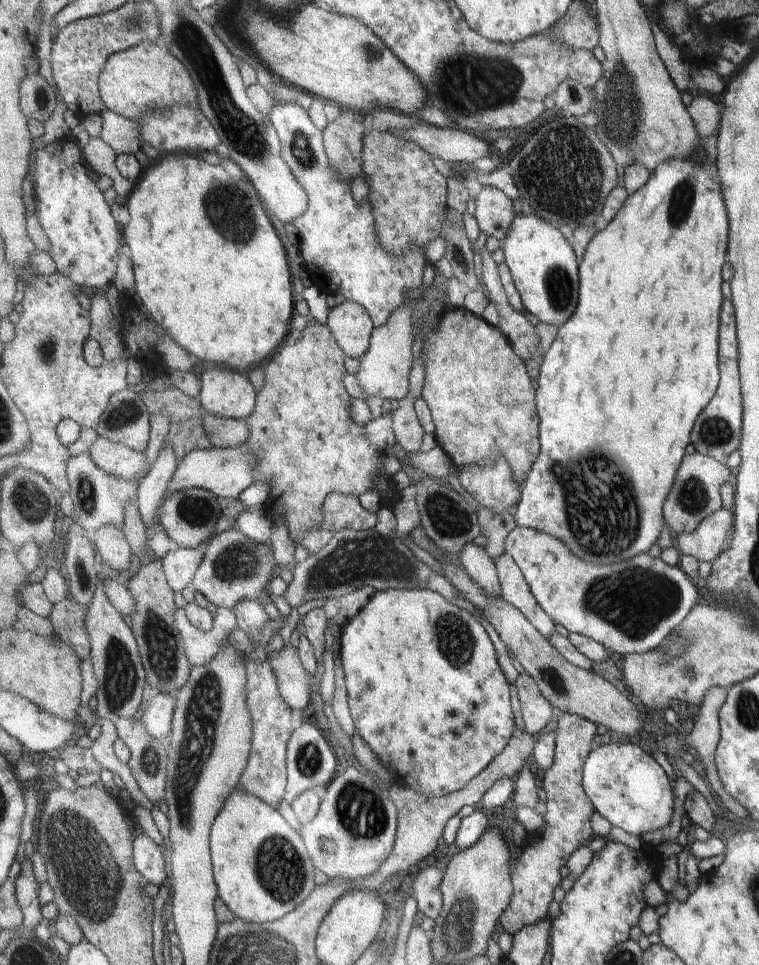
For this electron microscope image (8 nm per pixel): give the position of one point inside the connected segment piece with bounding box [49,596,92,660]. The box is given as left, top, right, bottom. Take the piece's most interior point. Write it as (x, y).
(69, 617)

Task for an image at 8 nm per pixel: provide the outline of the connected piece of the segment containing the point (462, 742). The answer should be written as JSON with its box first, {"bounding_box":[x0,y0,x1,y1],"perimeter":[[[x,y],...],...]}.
{"bounding_box":[341,589,516,798],"perimeter":[[[387,589],[376,591],[359,613],[341,627],[342,663],[355,726],[380,757],[388,775],[421,795],[435,798],[463,790],[508,747],[509,741],[516,734],[511,684],[500,665],[495,642],[485,630],[484,624],[472,613],[442,597],[441,593],[429,589]]]}

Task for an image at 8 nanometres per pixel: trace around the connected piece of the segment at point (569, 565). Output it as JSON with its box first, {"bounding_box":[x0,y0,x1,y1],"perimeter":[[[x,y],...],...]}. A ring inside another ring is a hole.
{"bounding_box":[506,526,697,657],"perimeter":[[[519,526],[507,537],[506,552],[517,561],[533,594],[557,624],[561,624],[570,633],[588,636],[623,657],[659,648],[697,604],[697,588],[688,573],[651,554],[641,553],[635,558],[609,566],[593,564],[581,560],[581,557],[577,558],[557,537],[531,527]]]}

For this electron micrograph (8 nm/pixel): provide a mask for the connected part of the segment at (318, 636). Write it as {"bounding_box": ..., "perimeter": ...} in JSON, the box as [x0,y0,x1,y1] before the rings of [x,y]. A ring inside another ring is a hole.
{"bounding_box":[300,604,328,661],"perimeter":[[[320,604],[309,607],[301,616],[300,629],[312,642],[318,661],[323,660],[325,642],[327,642],[328,616]]]}

